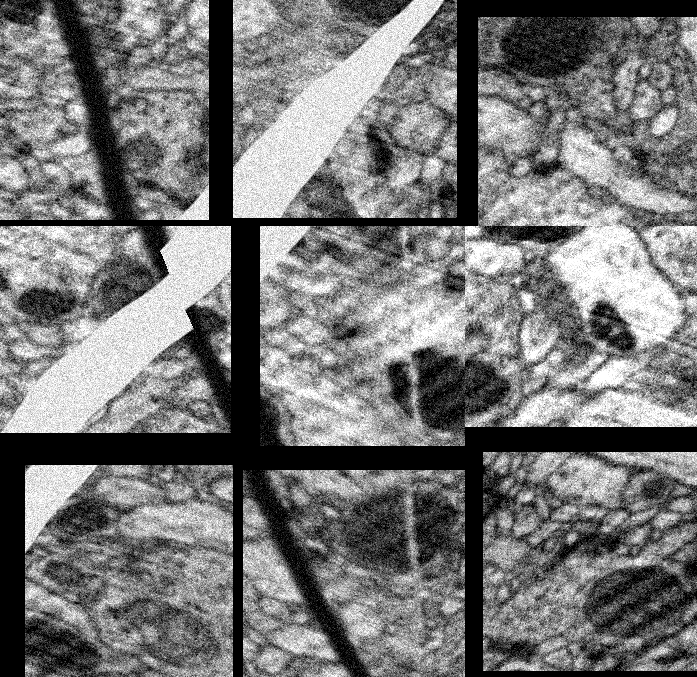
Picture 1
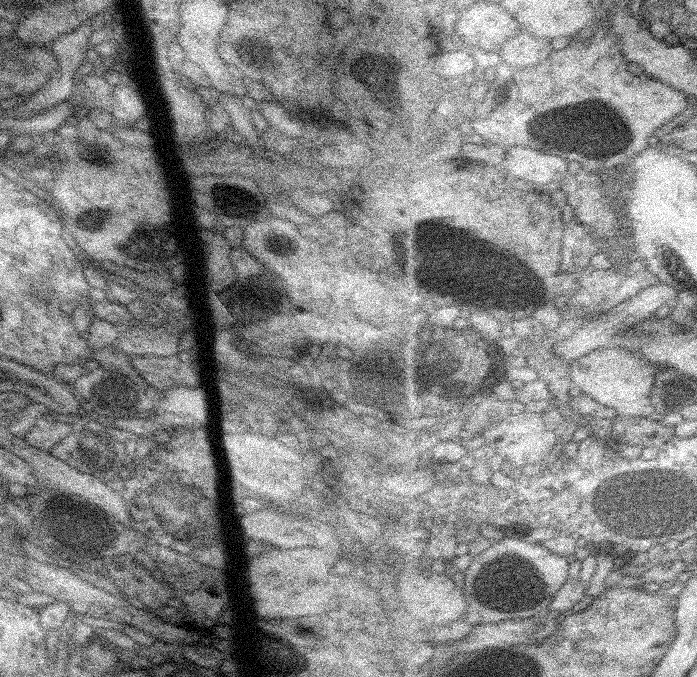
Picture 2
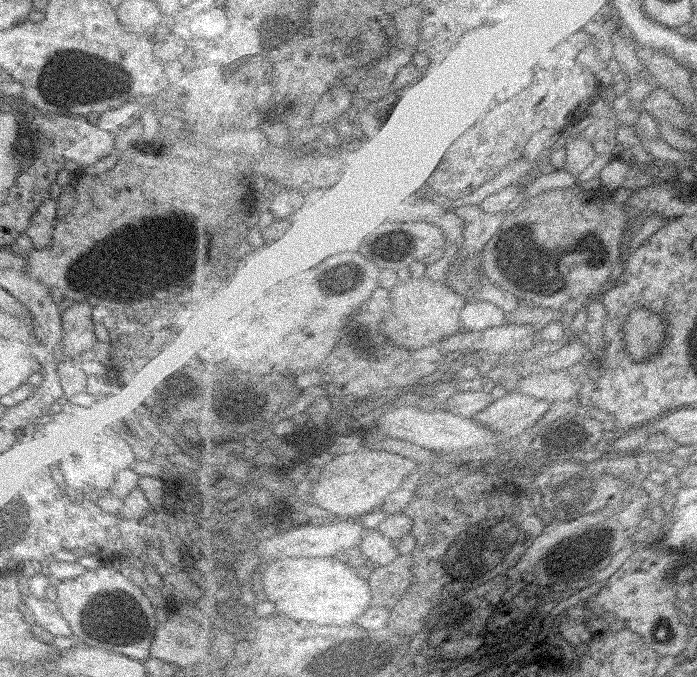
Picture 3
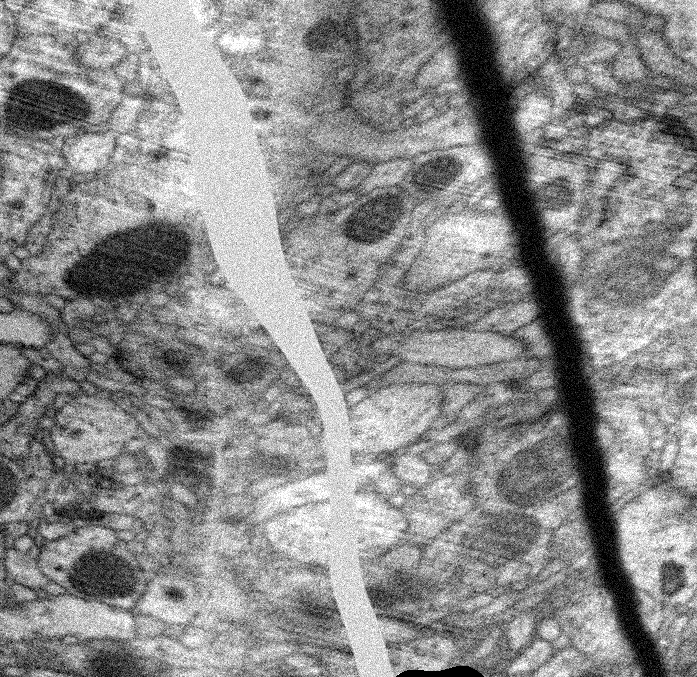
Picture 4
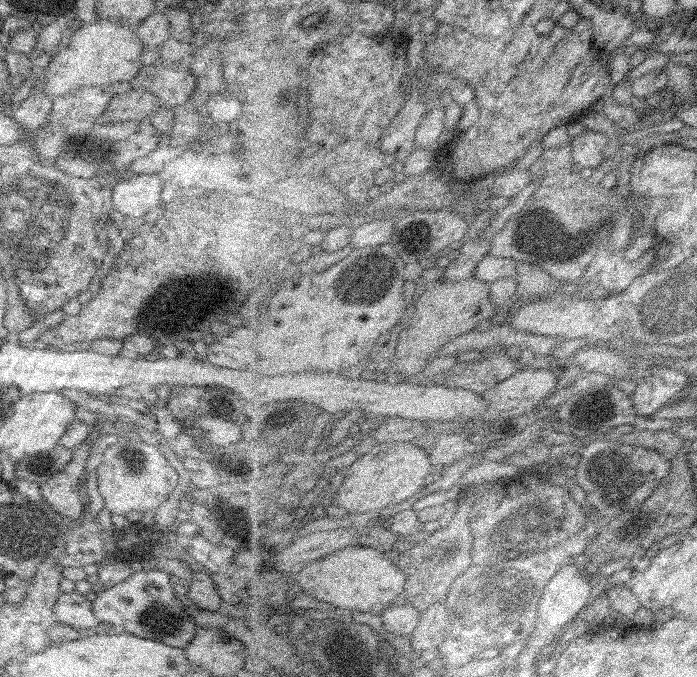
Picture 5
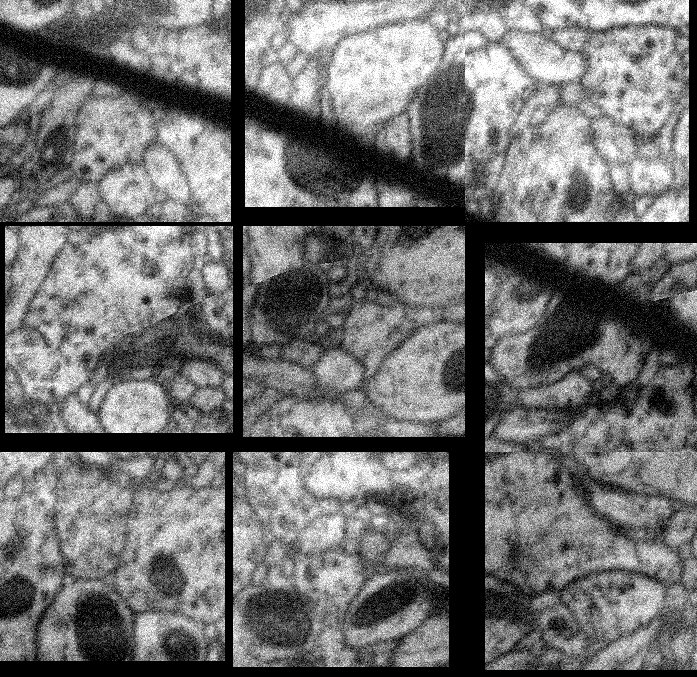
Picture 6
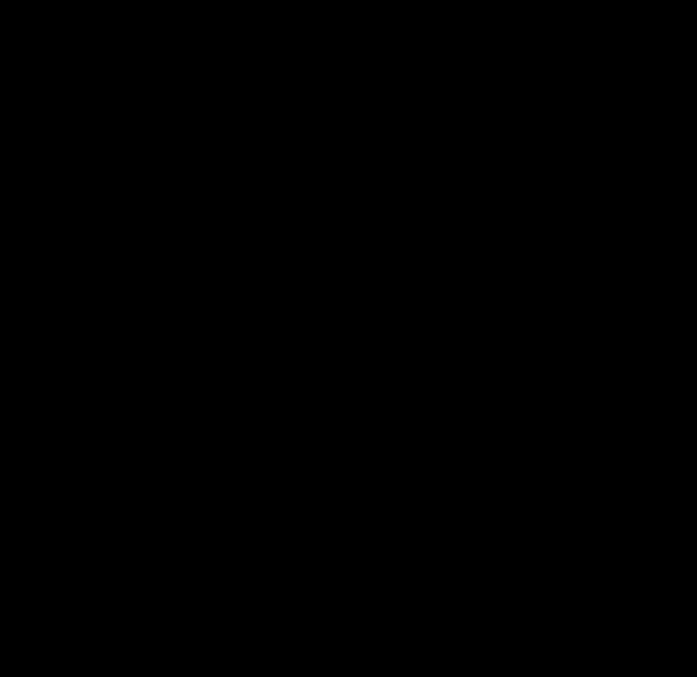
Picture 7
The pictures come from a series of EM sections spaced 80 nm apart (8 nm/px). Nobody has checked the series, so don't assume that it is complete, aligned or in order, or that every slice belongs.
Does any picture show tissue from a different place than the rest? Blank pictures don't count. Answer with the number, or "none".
6

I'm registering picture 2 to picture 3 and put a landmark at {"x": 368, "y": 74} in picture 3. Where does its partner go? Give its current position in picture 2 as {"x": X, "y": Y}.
{"x": 237, "y": 79}

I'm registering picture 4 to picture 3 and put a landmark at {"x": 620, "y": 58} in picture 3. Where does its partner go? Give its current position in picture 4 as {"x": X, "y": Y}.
{"x": 579, "y": 4}

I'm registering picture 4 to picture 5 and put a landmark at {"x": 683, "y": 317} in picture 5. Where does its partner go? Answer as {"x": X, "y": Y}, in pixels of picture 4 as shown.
{"x": 641, "y": 282}

